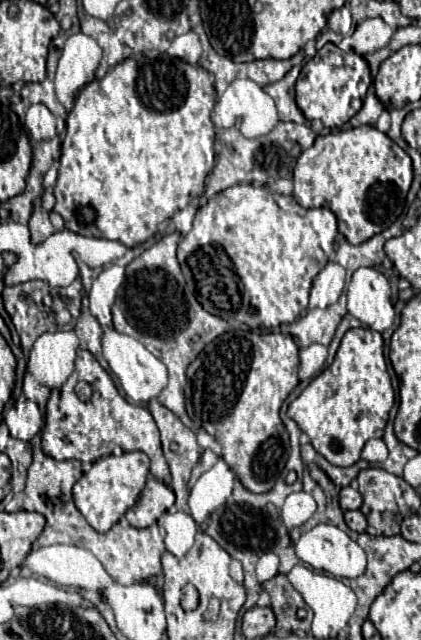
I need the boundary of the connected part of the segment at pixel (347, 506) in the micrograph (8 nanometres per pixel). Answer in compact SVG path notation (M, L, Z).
M349 485L345 489L341 489L341 495L339 495L339 505L343 511L353 511L353 509L359 509L363 505L363 497L361 493Z

